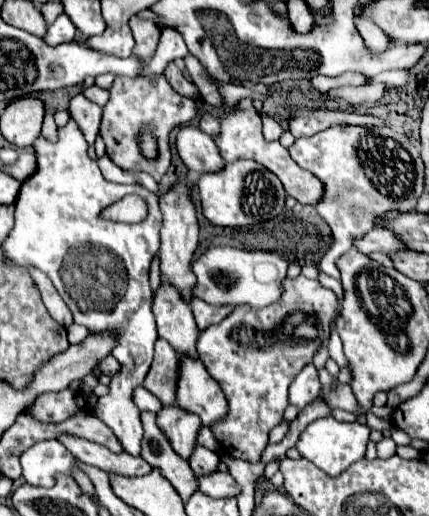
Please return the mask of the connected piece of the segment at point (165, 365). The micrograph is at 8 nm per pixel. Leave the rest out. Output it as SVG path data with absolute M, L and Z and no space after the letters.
M159 338L155 342L155 358L151 370L147 372L147 378L143 380L143 386L151 394L155 394L161 400L161 404L173 406L177 380L179 380L179 354L169 346L169 342L163 342L163 338Z

